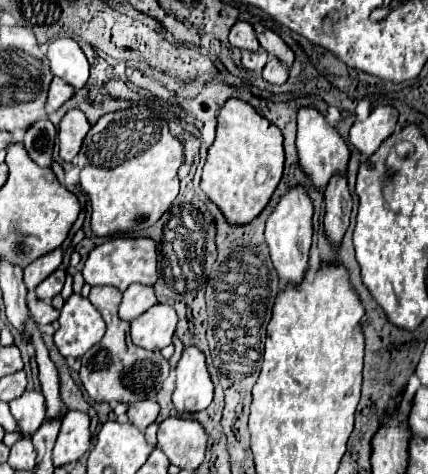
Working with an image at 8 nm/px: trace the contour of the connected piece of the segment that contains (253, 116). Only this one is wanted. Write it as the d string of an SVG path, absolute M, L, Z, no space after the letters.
M230 98L218 114L216 140L208 148L208 158L202 170L202 190L224 212L230 224L248 224L270 202L284 168L282 132L248 102Z

